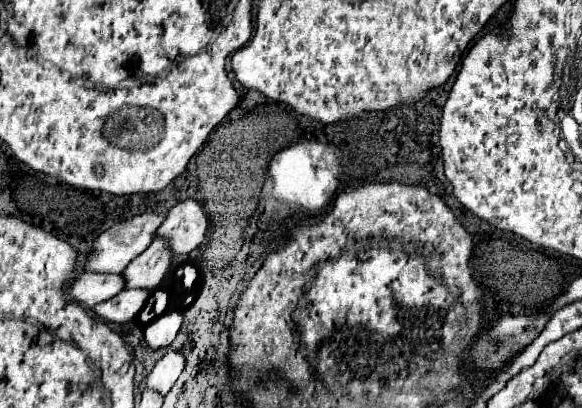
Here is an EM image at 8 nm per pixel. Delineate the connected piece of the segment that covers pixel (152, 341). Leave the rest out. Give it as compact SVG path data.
M168 311L162 317L156 317L152 323L144 327L144 341L148 351L158 351L162 347L168 347L182 325L182 313L180 311Z

